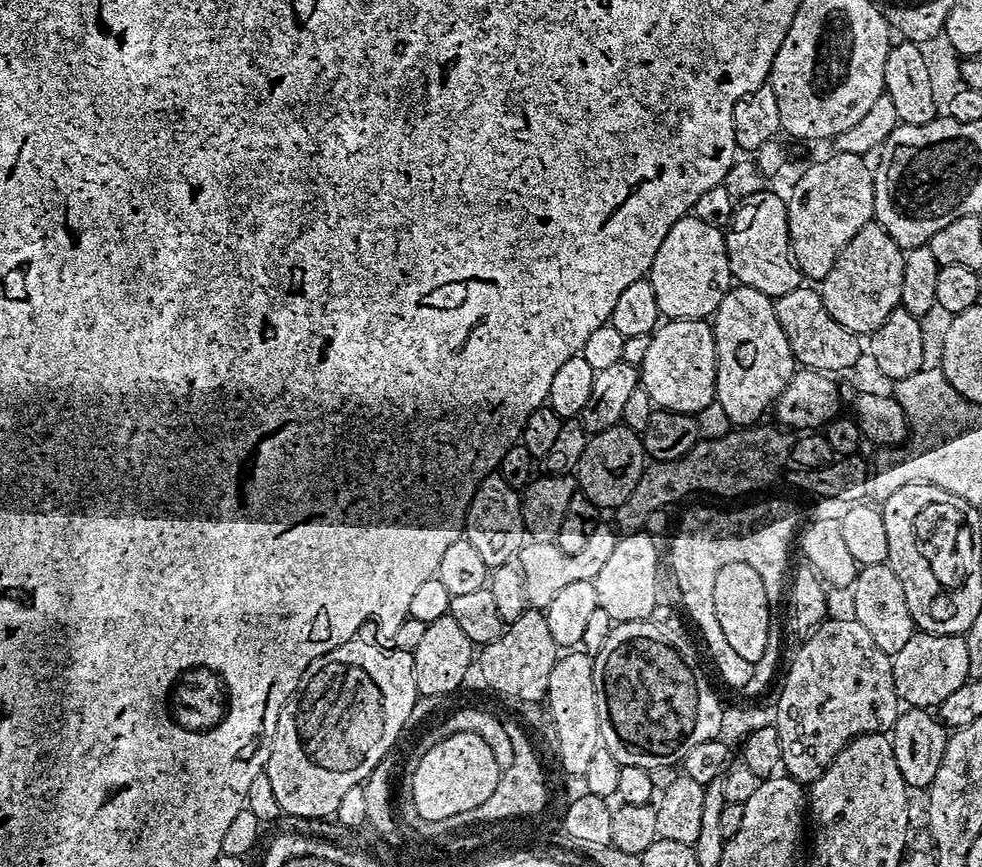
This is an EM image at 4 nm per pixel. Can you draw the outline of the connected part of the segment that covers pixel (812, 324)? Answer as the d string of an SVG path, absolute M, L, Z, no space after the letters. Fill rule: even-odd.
M815 287L795 288L790 290L790 294L775 297L774 303L778 326L782 326L782 334L786 334L786 342L790 342L790 350L800 368L837 374L836 372L844 372L859 362L861 337L846 330L842 322L834 322L834 318L830 318L830 310L822 306L822 298Z

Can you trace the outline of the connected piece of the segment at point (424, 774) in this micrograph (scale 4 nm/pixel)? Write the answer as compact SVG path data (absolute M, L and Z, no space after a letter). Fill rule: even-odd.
M454 734L442 742L438 742L426 754L415 761L413 767L414 796L410 804L417 808L420 820L429 822L438 818L450 818L453 814L466 814L466 810L474 810L494 794L494 786L500 781L501 768L494 762L494 754L478 734Z

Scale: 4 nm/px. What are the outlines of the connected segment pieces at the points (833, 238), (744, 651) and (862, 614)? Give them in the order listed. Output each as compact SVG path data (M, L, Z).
M833 151L832 156L812 164L796 180L792 193L787 193L786 203L788 205L788 233L790 234L790 246L792 247L792 261L800 269L801 277L819 282L830 274L830 266L838 258L838 254L866 226L874 216L874 172L867 164L867 159L858 154L849 152Z
M730 562L730 566L722 566L715 579L715 609L718 614L718 626L722 626L722 634L746 662L754 665L768 652L768 635L772 632L772 616L774 610L767 602L765 587L758 578L758 573L744 562Z
M889 564L861 567L856 573L856 581L852 584L850 595L852 595L851 615L862 626L866 626L866 631L870 638L874 638L878 650L893 657L898 650L902 650L902 646L906 646L906 642L910 642L910 638L917 631L917 626L912 621L910 606L906 606L902 582L898 582L898 574L894 574Z

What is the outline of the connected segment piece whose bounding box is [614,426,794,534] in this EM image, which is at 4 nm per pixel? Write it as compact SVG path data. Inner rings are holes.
M744 426L731 430L724 437L713 440L698 439L688 452L677 460L658 460L649 463L638 478L638 486L630 490L630 498L614 509L615 527L621 533L641 531L647 515L659 508L667 509L675 500L688 496L691 492L713 492L716 496L740 496L752 492L772 480L784 467L789 467L792 459L791 431L783 427L760 428Z

